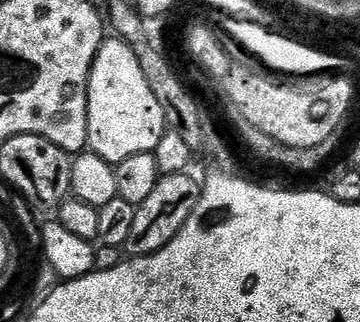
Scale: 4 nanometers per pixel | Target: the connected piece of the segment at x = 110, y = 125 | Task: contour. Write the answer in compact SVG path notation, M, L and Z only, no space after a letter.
M109 37L100 45L88 77L87 149L115 164L129 156L138 156L138 152L154 152L165 129L162 107L150 90L134 52L123 39Z

